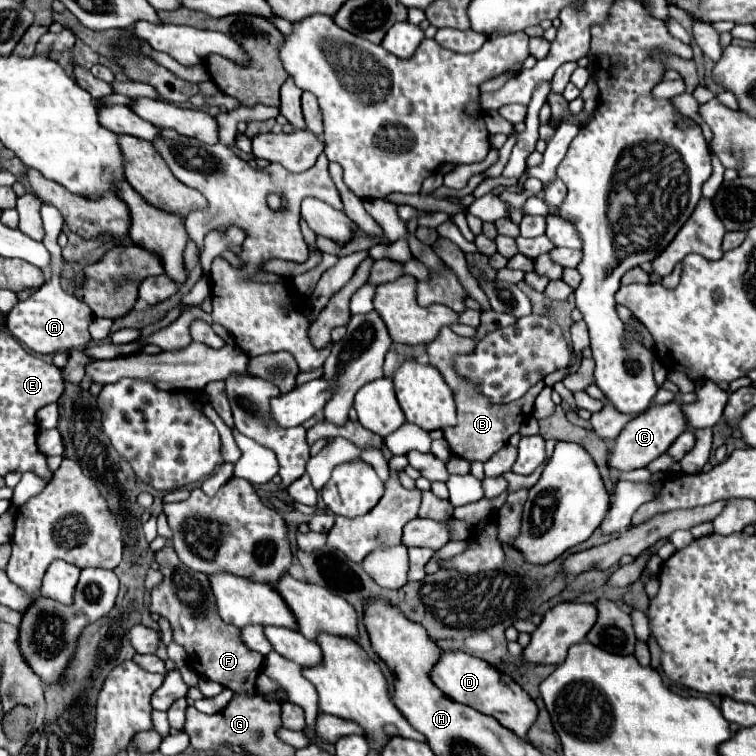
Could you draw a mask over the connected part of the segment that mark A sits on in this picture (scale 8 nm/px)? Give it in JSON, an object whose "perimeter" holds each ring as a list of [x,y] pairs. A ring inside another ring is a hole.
{"perimeter":[[[53,273],[53,279],[41,285],[41,289],[31,295],[27,301],[19,301],[7,315],[7,329],[15,339],[25,343],[31,351],[37,353],[59,353],[69,349],[83,349],[91,341],[87,331],[93,319],[93,311],[87,303],[79,301],[77,297],[63,291],[59,283],[59,275]]]}

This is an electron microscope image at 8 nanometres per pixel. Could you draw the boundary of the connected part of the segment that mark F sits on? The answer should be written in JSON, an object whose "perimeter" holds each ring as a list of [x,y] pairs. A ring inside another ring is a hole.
{"perimeter":[[[171,545],[157,551],[155,561],[165,577],[151,591],[151,613],[167,617],[175,643],[187,649],[187,665],[201,677],[231,689],[235,695],[255,695],[255,679],[261,673],[265,657],[251,651],[243,639],[239,639],[237,627],[219,619],[219,613],[215,611],[215,595],[211,595],[211,585],[207,583],[209,577],[183,565]]]}

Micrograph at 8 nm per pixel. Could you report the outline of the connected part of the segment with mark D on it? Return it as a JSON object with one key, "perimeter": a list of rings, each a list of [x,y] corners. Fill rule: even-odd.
{"perimeter":[[[443,651],[441,659],[431,671],[433,683],[449,697],[455,699],[457,703],[465,703],[485,715],[495,717],[503,727],[515,731],[519,737],[527,739],[527,733],[531,725],[537,721],[539,709],[535,701],[529,697],[527,691],[523,691],[509,675],[501,673],[493,665],[485,663],[479,657],[473,657],[463,651]]]}

